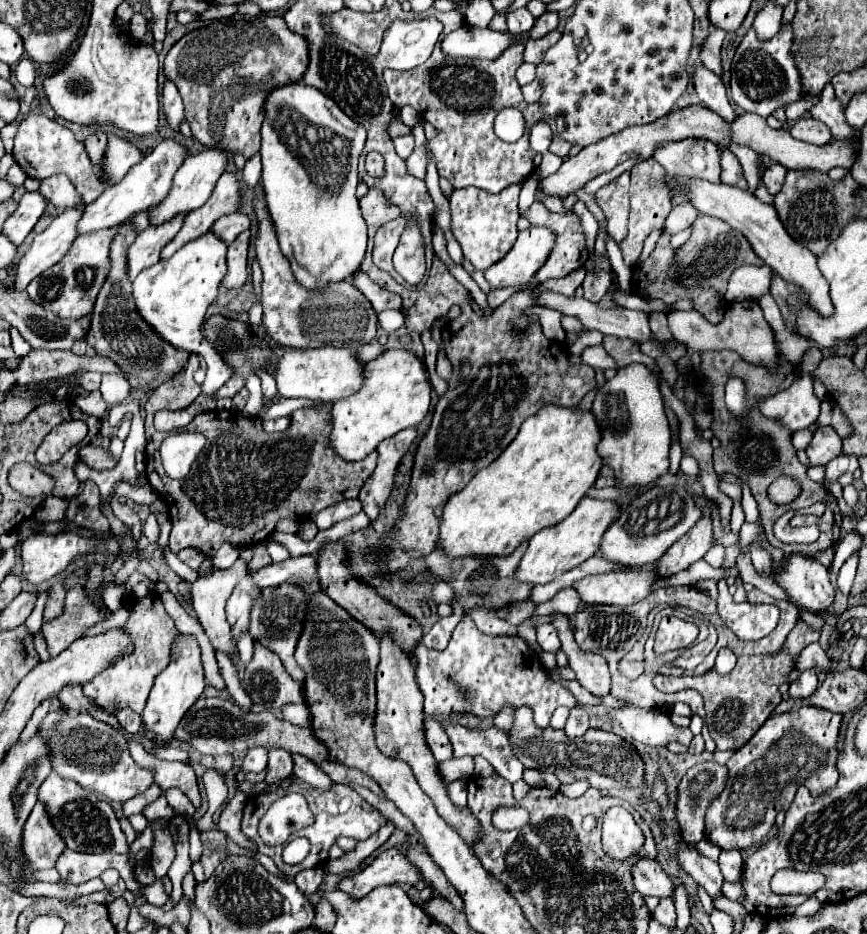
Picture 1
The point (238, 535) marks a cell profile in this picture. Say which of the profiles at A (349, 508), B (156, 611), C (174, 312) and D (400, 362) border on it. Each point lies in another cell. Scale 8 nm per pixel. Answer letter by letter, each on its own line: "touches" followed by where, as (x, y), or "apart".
A: touches (333, 504)
B: apart
C: touches (197, 355)
D: touches (333, 450)

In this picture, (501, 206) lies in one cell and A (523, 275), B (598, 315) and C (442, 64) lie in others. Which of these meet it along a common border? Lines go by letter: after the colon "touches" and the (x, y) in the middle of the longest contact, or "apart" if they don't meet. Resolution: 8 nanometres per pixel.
A: touches (505, 254)
B: apart
C: touches (487, 190)

